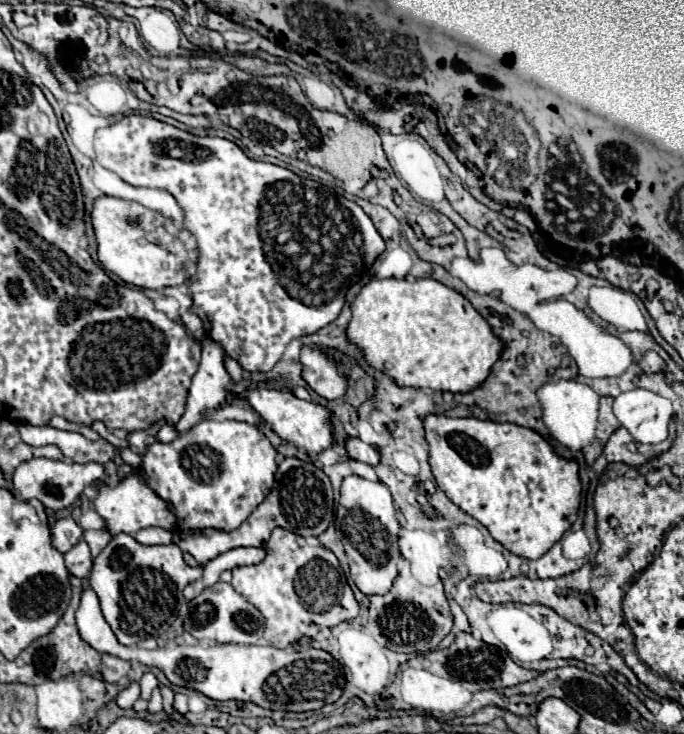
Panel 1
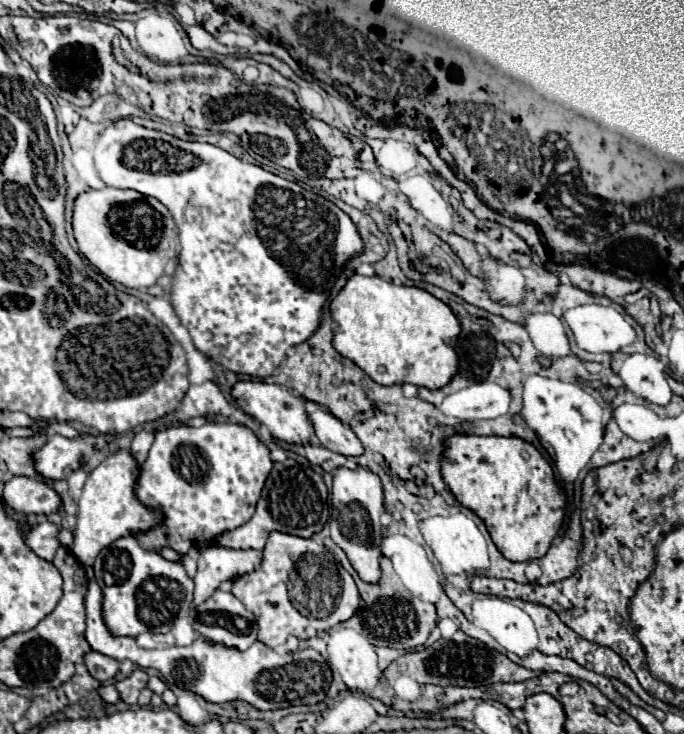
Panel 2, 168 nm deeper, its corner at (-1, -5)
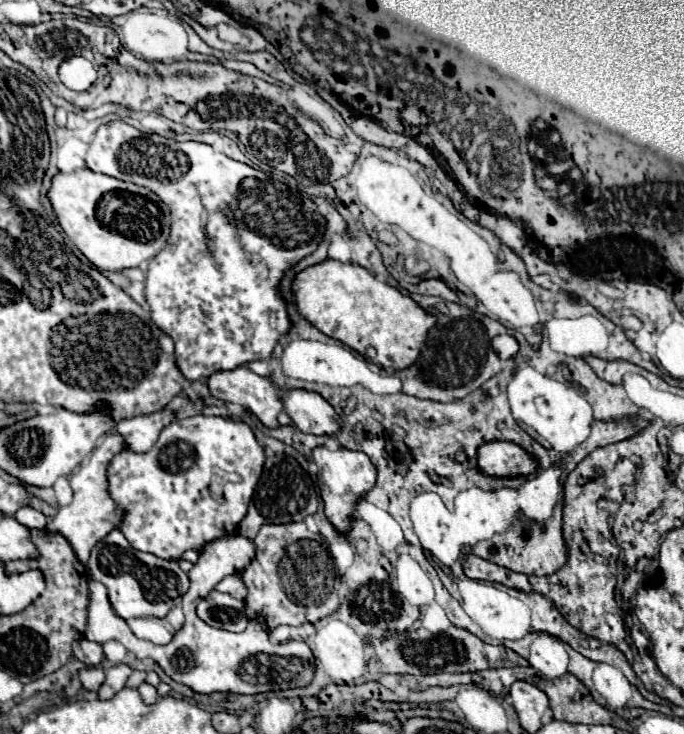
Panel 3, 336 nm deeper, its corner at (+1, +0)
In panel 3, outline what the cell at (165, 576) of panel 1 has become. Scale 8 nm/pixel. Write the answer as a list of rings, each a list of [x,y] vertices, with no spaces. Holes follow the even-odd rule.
[[[121,529],[111,531],[105,539],[101,539],[91,549],[91,559],[87,563],[91,577],[103,583],[109,589],[109,601],[119,617],[133,619],[133,617],[165,617],[169,609],[173,609],[181,595],[189,587],[187,573],[181,571],[177,561],[165,561],[151,553],[135,551]]]

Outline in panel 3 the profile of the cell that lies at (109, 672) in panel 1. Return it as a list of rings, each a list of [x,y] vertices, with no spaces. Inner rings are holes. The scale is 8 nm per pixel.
[[[85,637],[73,643],[73,655],[87,667],[97,667],[103,661],[103,649],[99,643],[91,643]]]

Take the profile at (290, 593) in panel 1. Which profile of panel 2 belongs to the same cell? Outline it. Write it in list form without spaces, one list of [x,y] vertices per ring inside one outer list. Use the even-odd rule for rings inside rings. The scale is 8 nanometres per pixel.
[[[271,532],[263,548],[263,564],[233,582],[235,594],[257,618],[259,640],[269,646],[285,644],[287,636],[305,638],[309,630],[329,630],[357,614],[359,592],[349,572],[317,542],[283,532]]]

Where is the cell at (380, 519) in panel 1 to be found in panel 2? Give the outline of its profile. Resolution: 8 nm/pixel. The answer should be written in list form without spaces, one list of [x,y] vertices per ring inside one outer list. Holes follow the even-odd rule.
[[[339,468],[333,476],[333,496],[331,496],[331,540],[341,546],[359,574],[359,578],[367,584],[377,584],[381,580],[381,540],[383,540],[383,526],[381,514],[385,512],[385,496],[383,486],[377,474],[367,468]]]

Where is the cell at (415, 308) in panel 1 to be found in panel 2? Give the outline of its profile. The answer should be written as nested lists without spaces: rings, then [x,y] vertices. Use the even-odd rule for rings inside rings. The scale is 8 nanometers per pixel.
[[[355,274],[339,292],[339,296],[331,302],[331,314],[339,324],[333,336],[333,346],[337,348],[337,352],[353,360],[381,386],[409,382],[415,386],[437,390],[447,386],[457,374],[459,362],[457,358],[451,358],[451,352],[455,350],[449,348],[449,342],[457,344],[457,336],[461,336],[461,322],[457,320],[457,316],[453,316],[453,310],[445,302],[441,302],[423,288],[395,286],[379,276],[369,278]]]

